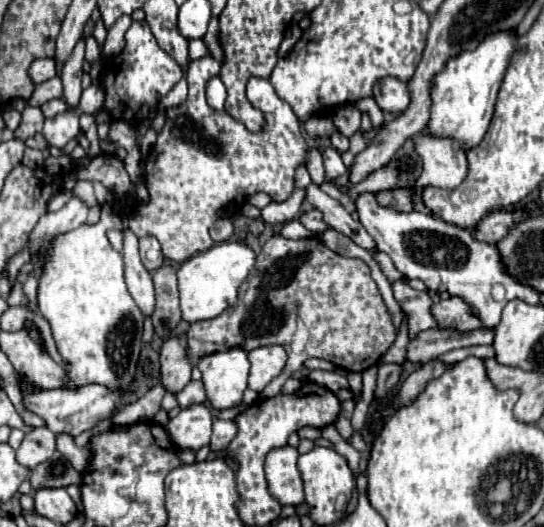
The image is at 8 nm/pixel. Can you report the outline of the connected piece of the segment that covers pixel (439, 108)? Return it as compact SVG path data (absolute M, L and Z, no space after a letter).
M501 30L483 38L475 50L463 50L457 56L451 56L445 62L445 68L433 78L431 118L427 124L429 134L457 138L463 142L463 148L477 146L489 128L497 92L515 52L517 34L513 30Z

